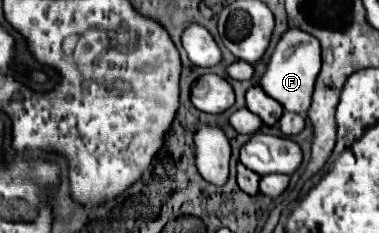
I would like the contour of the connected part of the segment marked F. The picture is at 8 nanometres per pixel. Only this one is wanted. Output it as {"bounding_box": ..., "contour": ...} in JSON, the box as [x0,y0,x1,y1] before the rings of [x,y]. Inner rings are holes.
{"bounding_box":[260,28,320,114],"contour":[[[288,28],[280,36],[280,40],[278,40],[268,64],[266,64],[266,70],[260,78],[260,88],[270,98],[280,102],[288,112],[304,114],[310,106],[312,88],[314,88],[318,72],[320,72],[320,42],[304,30]]]}

